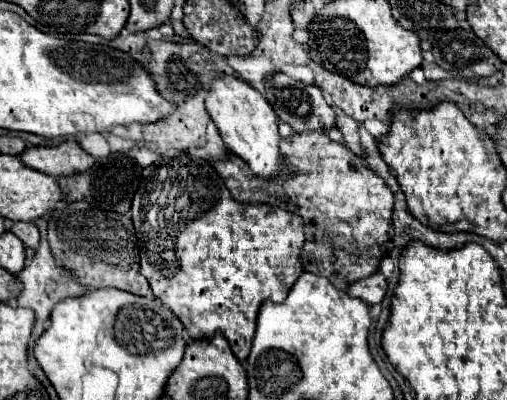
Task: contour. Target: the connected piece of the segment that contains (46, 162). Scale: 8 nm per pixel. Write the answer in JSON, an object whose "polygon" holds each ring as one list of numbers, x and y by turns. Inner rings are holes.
{"polygon":[[65,140,59,146,33,146,21,154,21,162,49,176,69,176,87,172,95,158,87,154,77,140]]}

